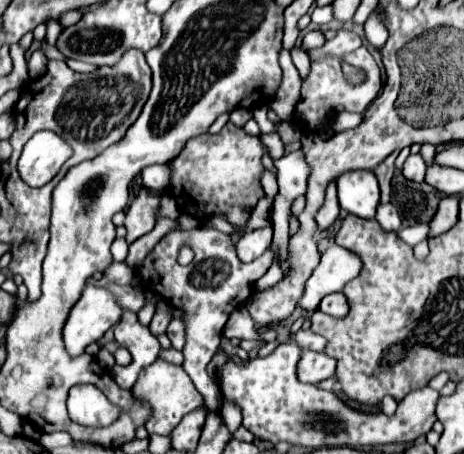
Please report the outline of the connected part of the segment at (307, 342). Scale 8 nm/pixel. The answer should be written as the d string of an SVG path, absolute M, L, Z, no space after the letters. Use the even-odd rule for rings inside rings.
M300 329L296 334L290 334L290 339L294 340L302 350L316 350L316 352L322 352L326 342L322 336L318 336L311 331L311 329Z

